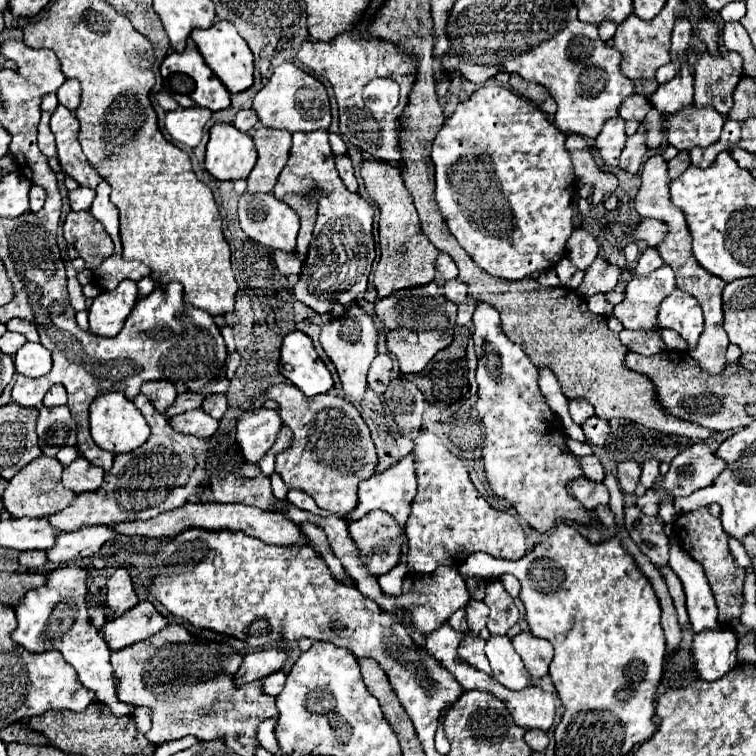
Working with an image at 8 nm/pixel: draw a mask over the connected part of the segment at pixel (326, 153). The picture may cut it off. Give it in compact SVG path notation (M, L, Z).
M294 132L290 158L274 186L274 196L282 198L286 194L304 194L310 190L312 184L322 186L326 196L320 198L318 204L314 238L308 250L308 258L302 266L302 276L294 286L294 298L322 314L332 312L334 300L346 306L366 290L368 274L376 256L372 236L374 208L358 194L348 192L348 188L344 186L334 164L328 132Z

